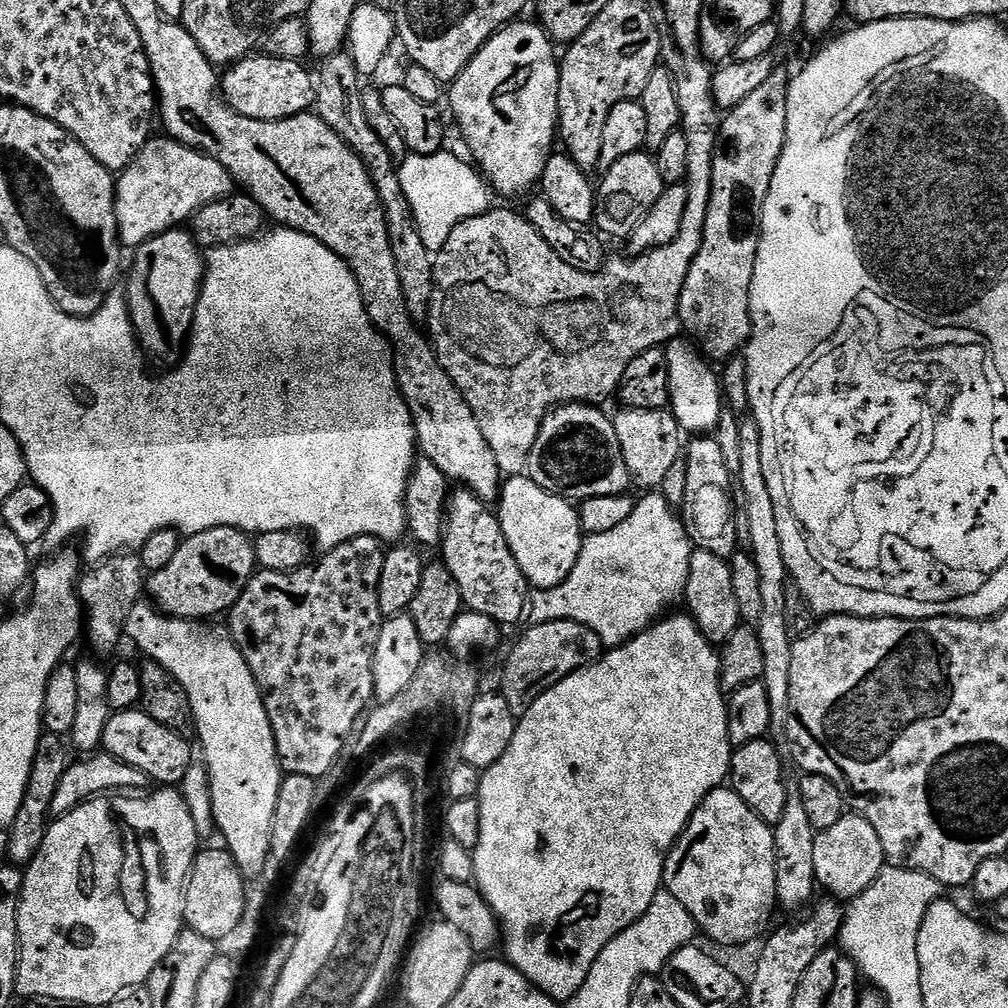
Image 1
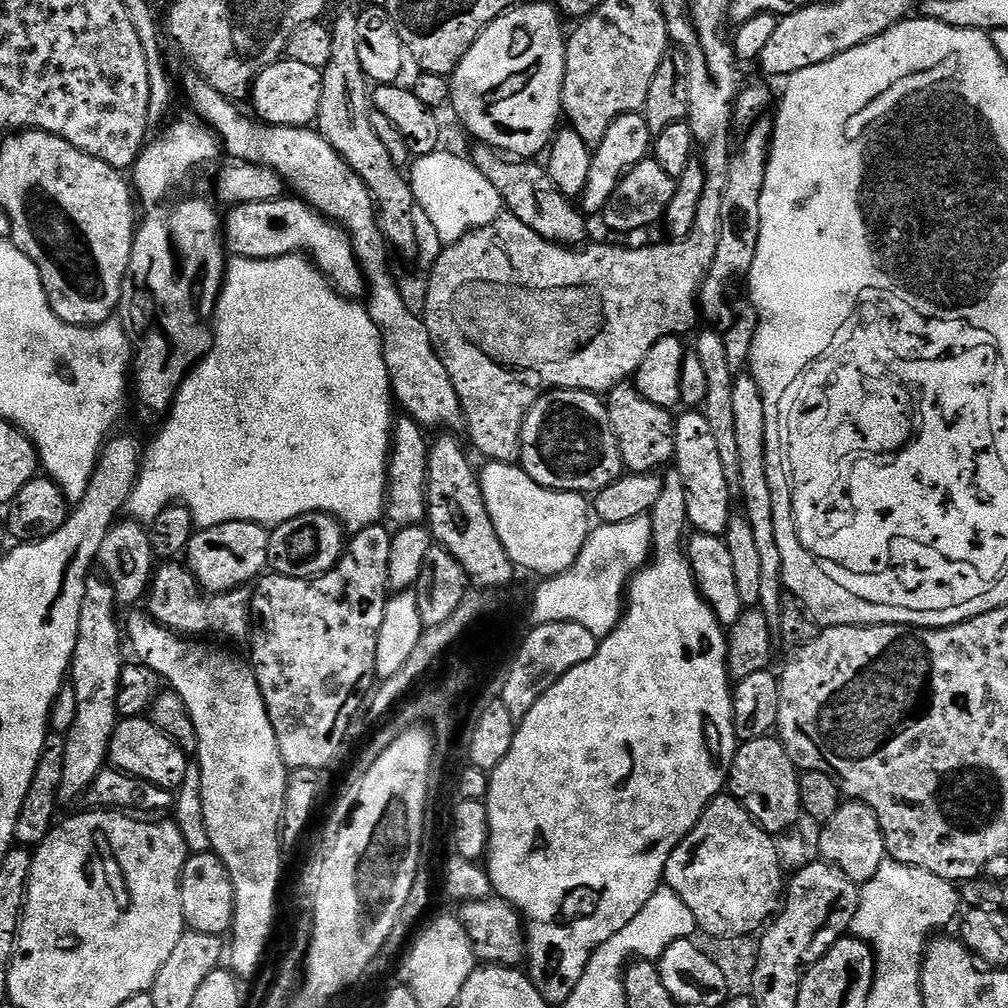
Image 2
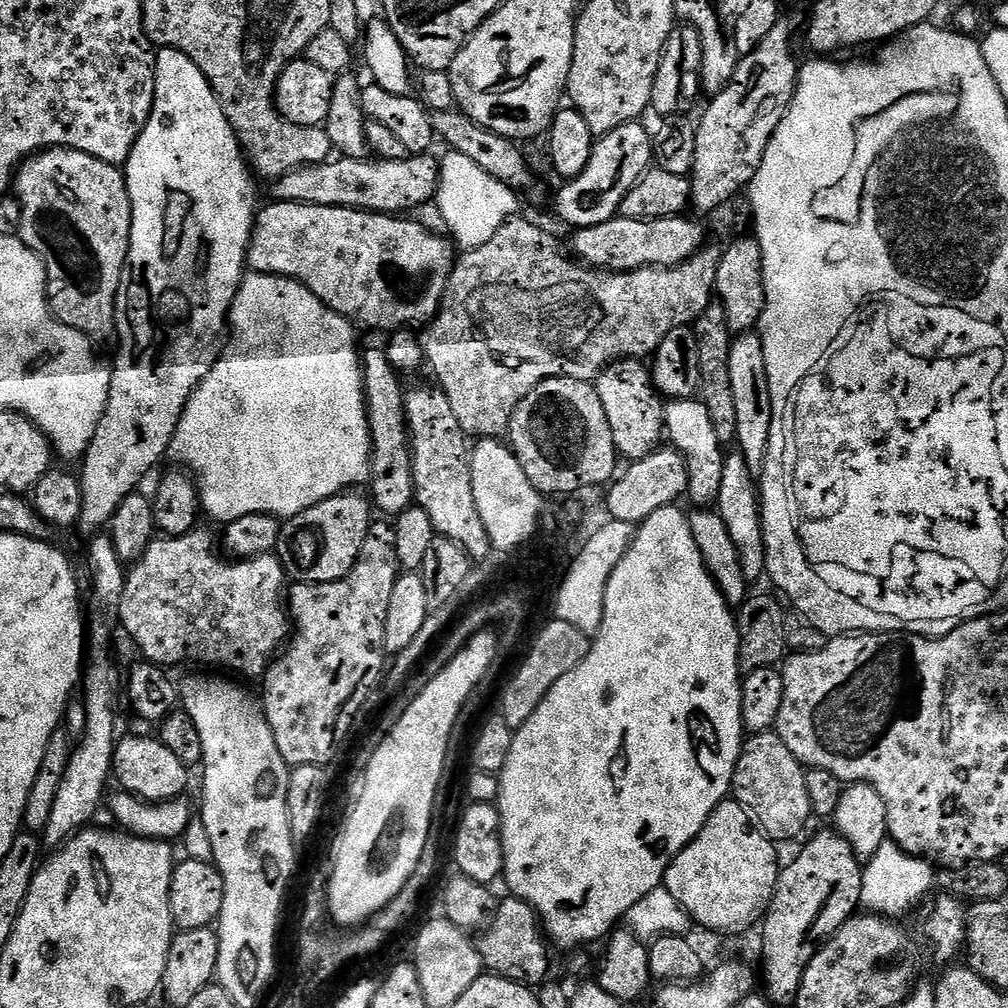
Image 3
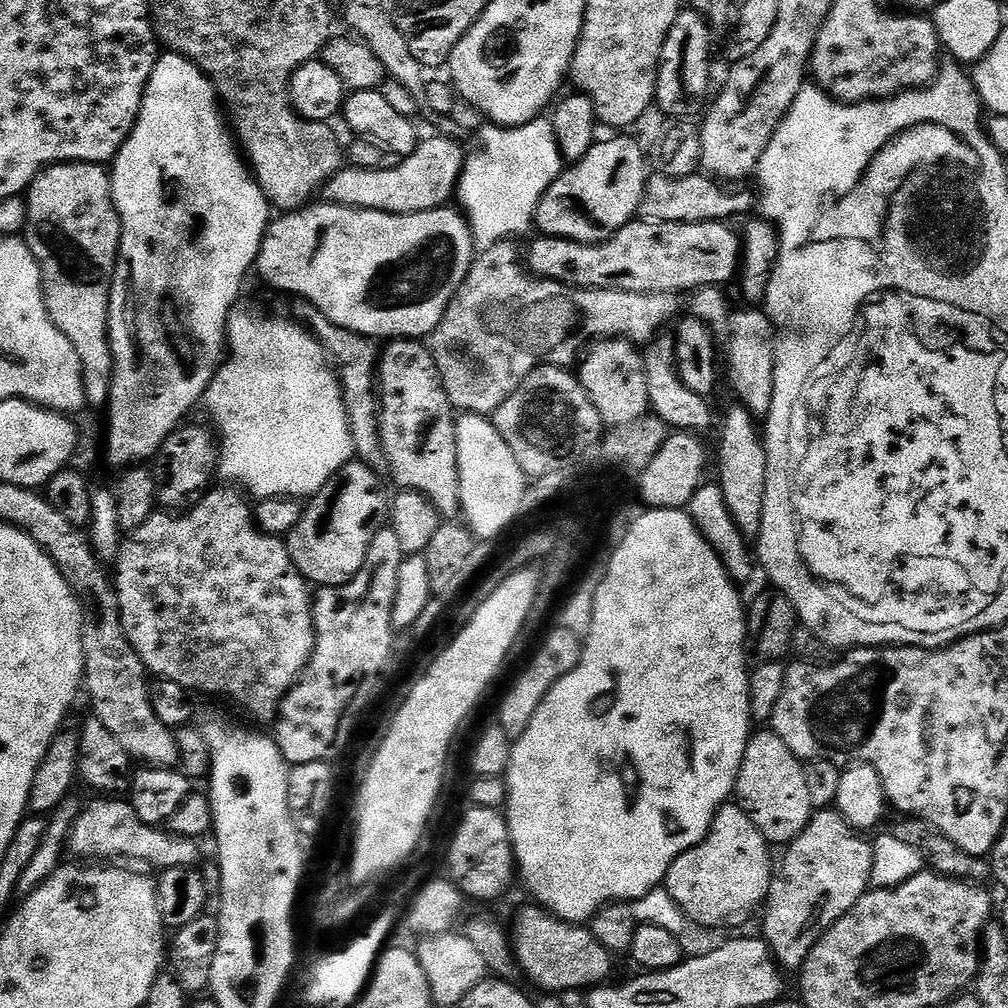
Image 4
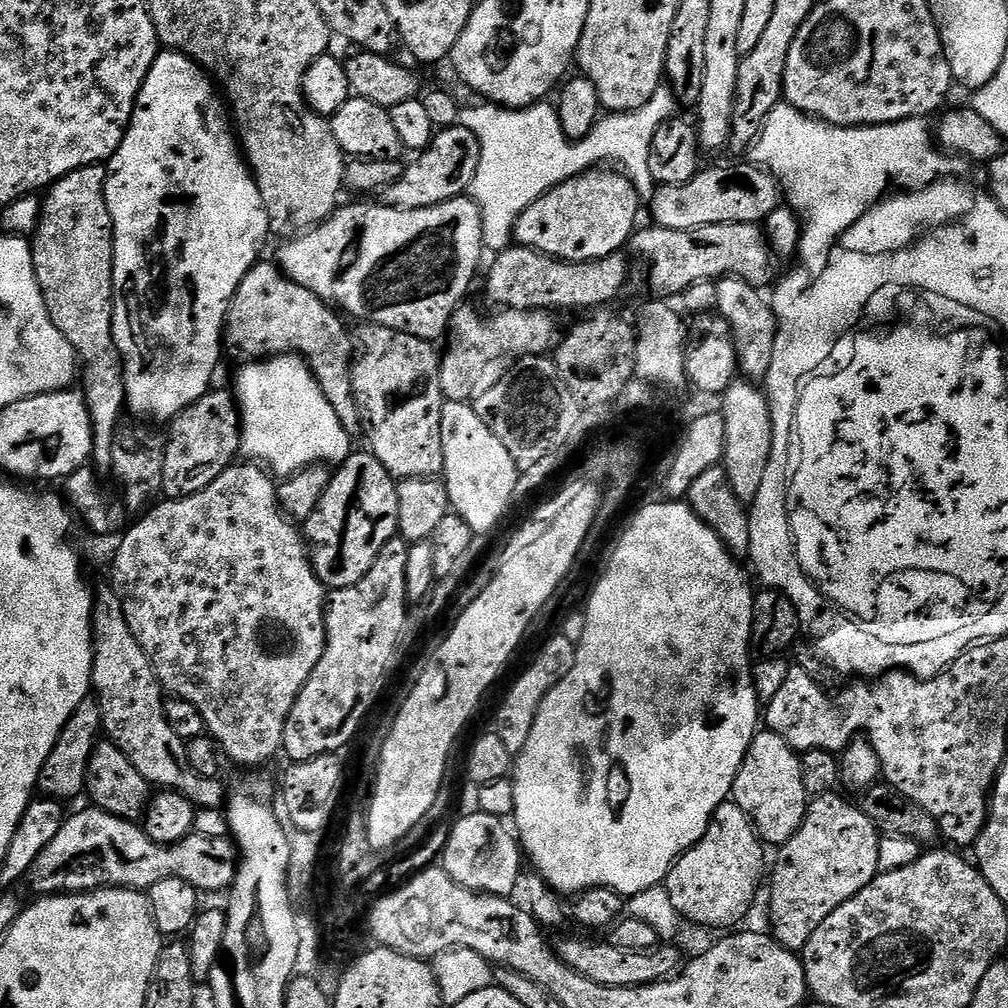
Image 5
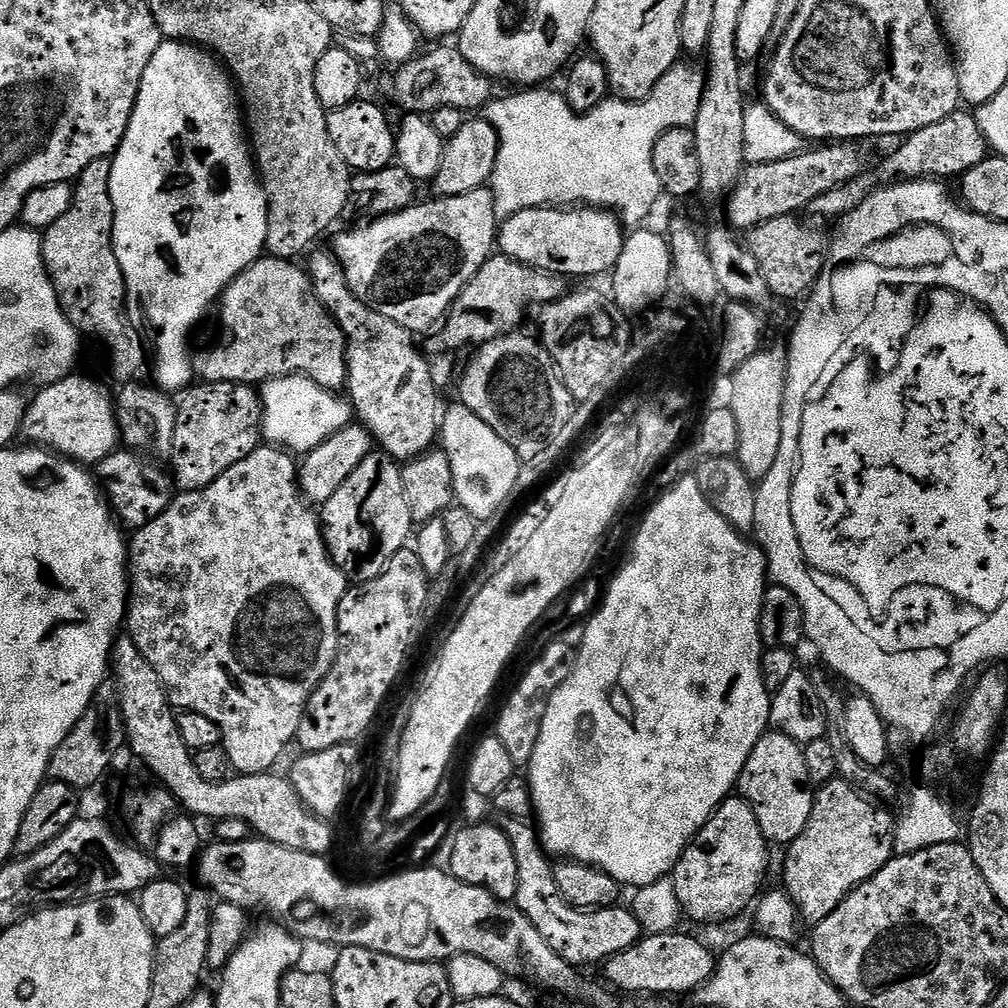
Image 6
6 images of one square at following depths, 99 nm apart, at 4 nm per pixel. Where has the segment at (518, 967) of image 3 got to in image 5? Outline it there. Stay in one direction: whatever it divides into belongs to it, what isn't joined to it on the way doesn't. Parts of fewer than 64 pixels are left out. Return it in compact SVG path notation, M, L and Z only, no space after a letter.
M564 936L560 941L555 941L554 947L557 956L575 972L582 974L582 978L590 978L590 982L598 982L598 986L607 988L653 984L676 975L682 967L682 952L675 943L664 942L655 948L646 949L645 952L620 944L587 940L584 936Z

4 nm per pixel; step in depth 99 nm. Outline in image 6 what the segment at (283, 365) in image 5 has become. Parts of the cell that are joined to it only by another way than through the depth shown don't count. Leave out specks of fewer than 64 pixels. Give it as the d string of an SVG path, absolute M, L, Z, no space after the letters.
M289 374L279 376L277 380L267 381L262 388L263 439L269 445L283 446L292 454L313 452L318 445L326 442L326 438L342 430L353 419L353 405L347 399L344 401L339 400L340 398L335 392L327 392L326 389L319 388L306 376Z

